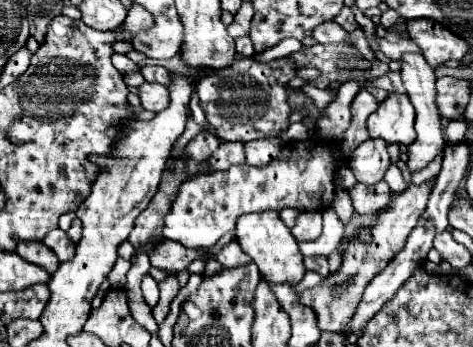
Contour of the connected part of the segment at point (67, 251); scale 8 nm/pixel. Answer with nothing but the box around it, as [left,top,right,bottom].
[43,229,75,261]

